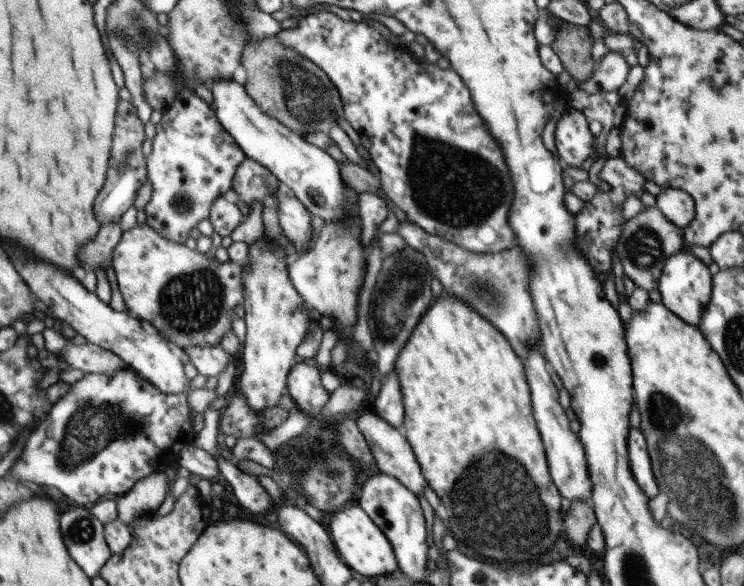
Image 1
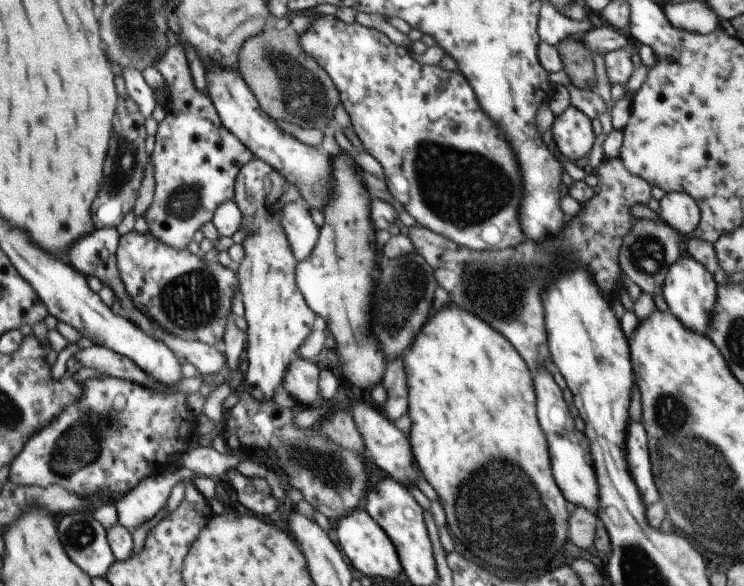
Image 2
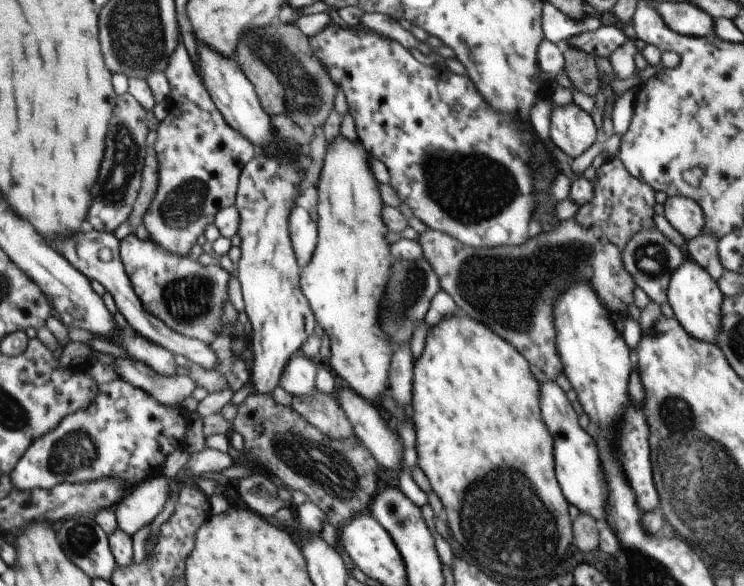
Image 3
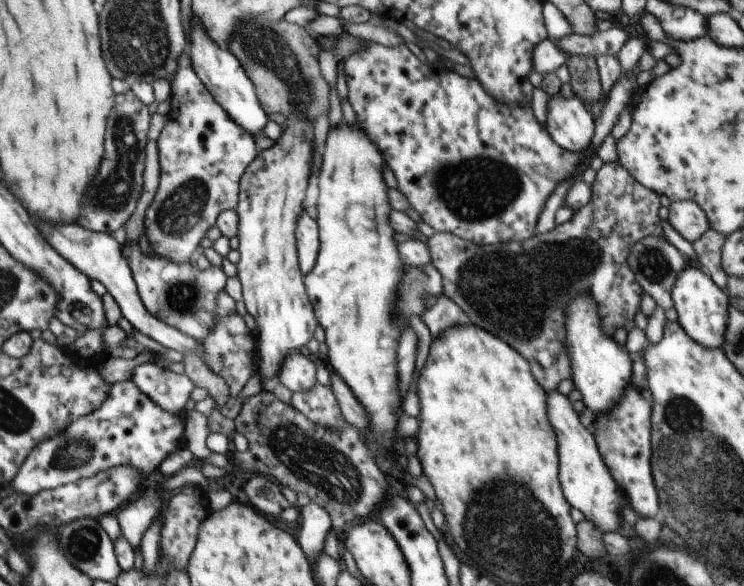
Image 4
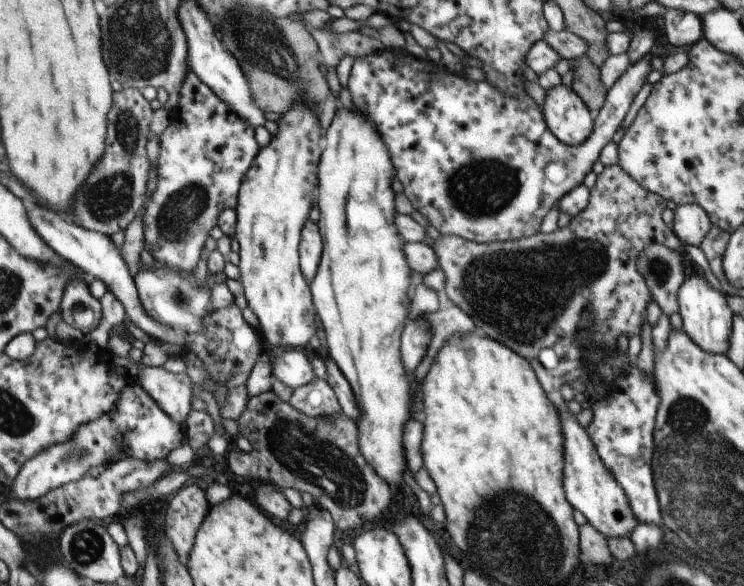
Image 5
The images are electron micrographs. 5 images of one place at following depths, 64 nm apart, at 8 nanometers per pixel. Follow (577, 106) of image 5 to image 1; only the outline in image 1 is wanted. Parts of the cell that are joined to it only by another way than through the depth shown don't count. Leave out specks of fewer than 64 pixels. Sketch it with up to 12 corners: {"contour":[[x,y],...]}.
{"contour":[[568,106],[555,128],[560,160],[580,168],[595,136],[582,111]]}

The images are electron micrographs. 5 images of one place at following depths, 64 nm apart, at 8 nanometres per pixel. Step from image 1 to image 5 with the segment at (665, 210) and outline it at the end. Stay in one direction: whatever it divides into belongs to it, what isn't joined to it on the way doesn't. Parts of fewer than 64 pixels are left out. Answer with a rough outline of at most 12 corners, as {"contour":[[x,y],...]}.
{"contour":[[698,205],[674,210],[673,231],[685,244],[700,246],[711,227]]}

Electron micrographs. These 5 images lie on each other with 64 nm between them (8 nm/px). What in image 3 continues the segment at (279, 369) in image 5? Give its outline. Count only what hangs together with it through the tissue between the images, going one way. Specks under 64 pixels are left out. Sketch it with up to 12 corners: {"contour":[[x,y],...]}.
{"contour":[[295,354],[279,386],[292,396],[317,389],[311,359]]}

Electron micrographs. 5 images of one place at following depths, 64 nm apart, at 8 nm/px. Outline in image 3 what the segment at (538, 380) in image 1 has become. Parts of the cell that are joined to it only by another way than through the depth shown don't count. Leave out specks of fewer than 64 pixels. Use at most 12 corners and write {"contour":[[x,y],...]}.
{"contour":[[555,381],[540,386],[563,496],[604,523],[608,486],[596,442]]}

